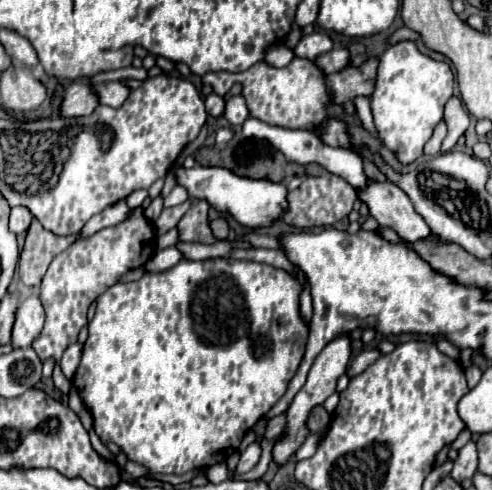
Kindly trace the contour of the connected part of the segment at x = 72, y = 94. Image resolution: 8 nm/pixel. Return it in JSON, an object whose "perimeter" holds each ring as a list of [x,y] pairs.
{"perimeter":[[[75,80],[65,88],[61,116],[89,116],[99,106],[99,94],[85,80]]]}

